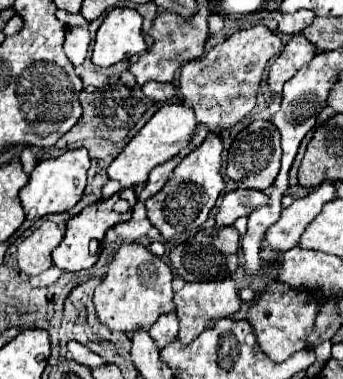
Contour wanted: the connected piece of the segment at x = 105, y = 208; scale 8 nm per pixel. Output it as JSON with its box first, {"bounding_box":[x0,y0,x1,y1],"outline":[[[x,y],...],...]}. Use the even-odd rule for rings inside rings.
{"bounding_box":[52,187,137,272],"outline":[[[134,187],[121,189],[119,195],[120,196],[114,194],[114,196],[112,196],[110,200],[106,200],[106,202],[90,204],[90,206],[86,206],[78,216],[74,216],[74,218],[68,220],[64,240],[62,240],[62,244],[60,244],[58,248],[54,248],[54,252],[52,252],[52,260],[54,260],[54,264],[56,264],[60,270],[66,270],[66,272],[78,272],[78,270],[88,270],[88,268],[92,268],[92,266],[96,264],[98,258],[96,258],[96,256],[90,256],[90,242],[92,242],[92,240],[102,242],[104,236],[106,236],[106,232],[108,232],[112,226],[130,220],[132,209],[137,202]],[[120,198],[127,200],[130,205],[130,210],[126,212],[126,214],[118,214],[118,212],[114,212],[114,208],[112,208]]]}

